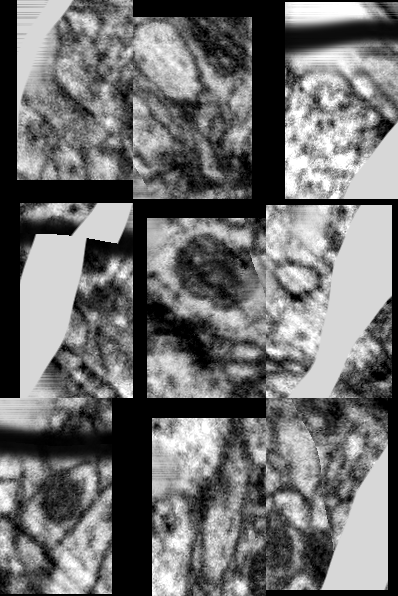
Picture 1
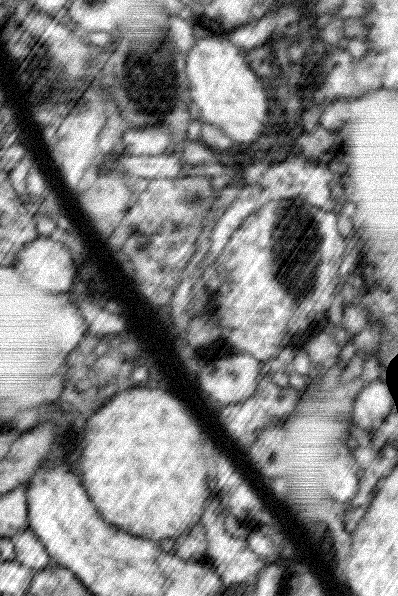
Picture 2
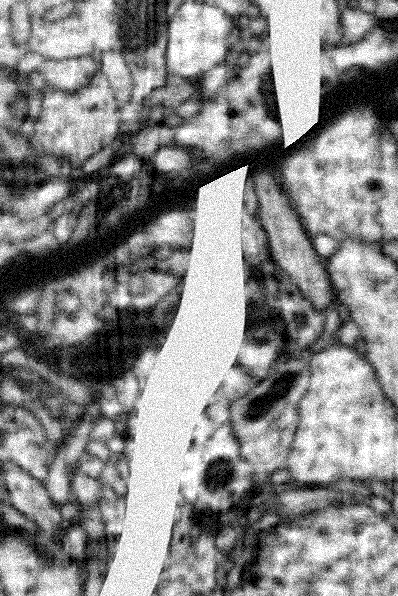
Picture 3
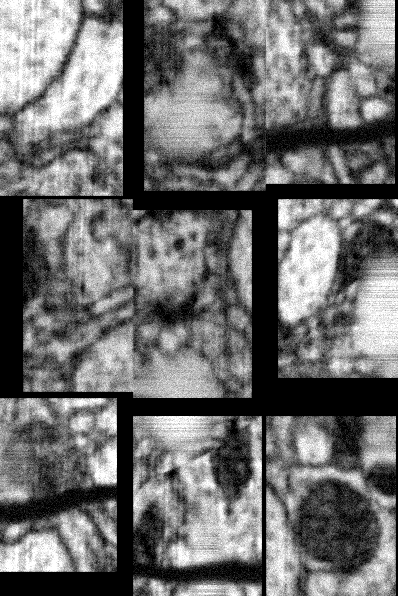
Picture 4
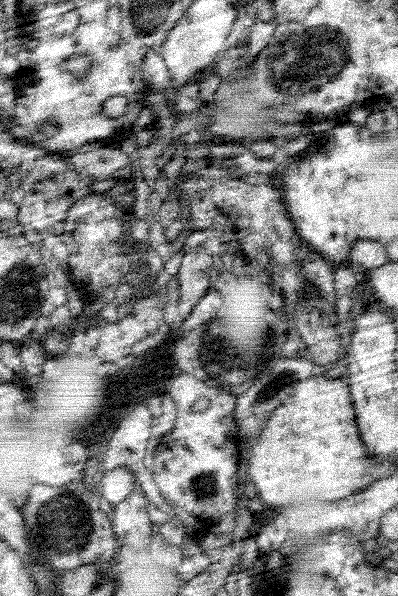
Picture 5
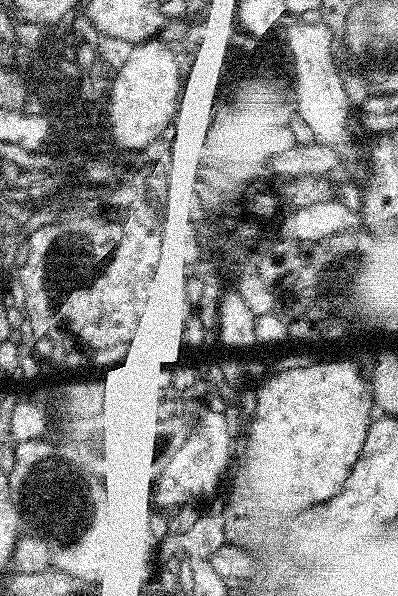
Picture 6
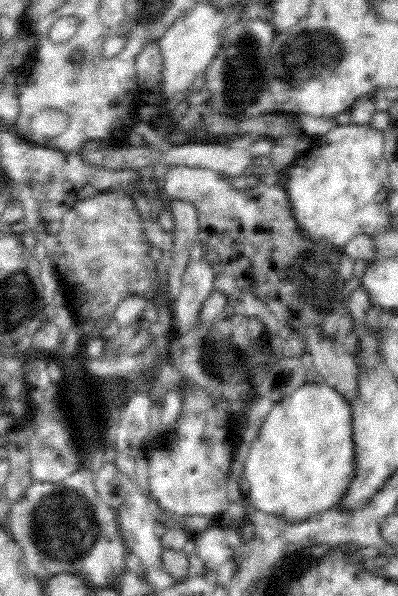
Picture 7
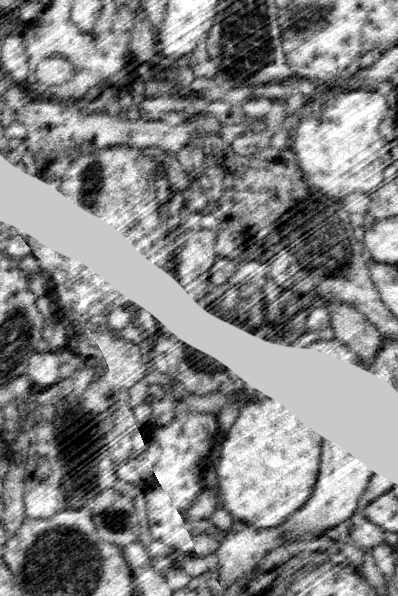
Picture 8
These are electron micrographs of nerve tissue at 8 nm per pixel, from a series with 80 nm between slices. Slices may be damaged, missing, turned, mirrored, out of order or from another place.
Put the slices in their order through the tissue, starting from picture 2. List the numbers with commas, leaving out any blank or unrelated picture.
2, 6, 4, 8, 7, 5, 1, 3

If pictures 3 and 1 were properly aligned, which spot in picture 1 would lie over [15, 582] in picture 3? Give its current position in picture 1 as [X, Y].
[86, 583]

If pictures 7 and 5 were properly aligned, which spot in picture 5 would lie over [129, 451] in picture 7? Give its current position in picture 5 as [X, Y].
[129, 451]

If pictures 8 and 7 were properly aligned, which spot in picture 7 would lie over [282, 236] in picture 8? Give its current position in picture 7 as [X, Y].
[279, 276]

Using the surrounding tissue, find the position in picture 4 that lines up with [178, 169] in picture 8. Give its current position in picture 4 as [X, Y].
[316, 10]

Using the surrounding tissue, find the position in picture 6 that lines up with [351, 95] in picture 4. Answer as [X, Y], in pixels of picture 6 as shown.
[239, 307]

